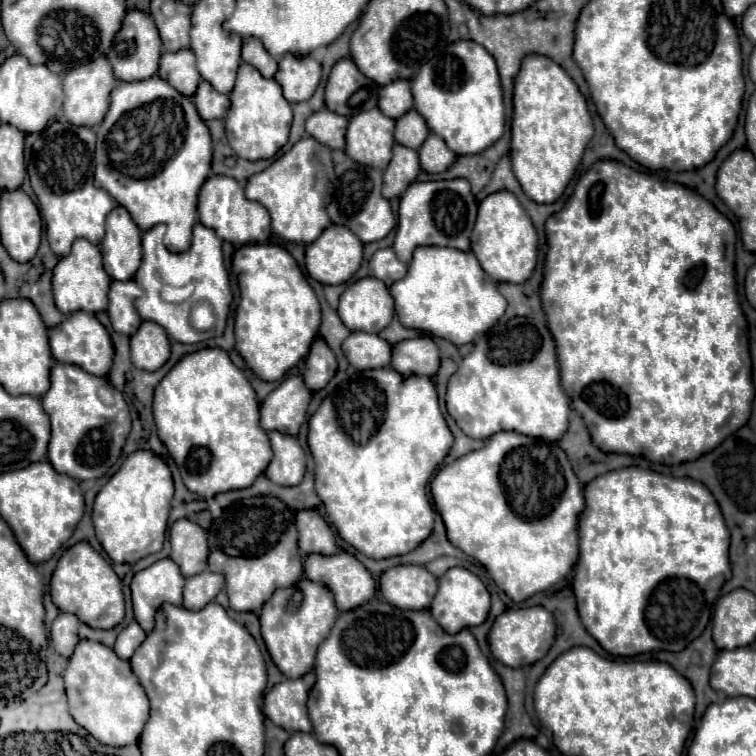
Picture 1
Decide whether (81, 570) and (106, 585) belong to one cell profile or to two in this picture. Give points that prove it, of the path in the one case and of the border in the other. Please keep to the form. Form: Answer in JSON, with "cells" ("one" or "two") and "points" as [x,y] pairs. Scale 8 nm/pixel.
{"cells":"one","points":[[101,582]]}

